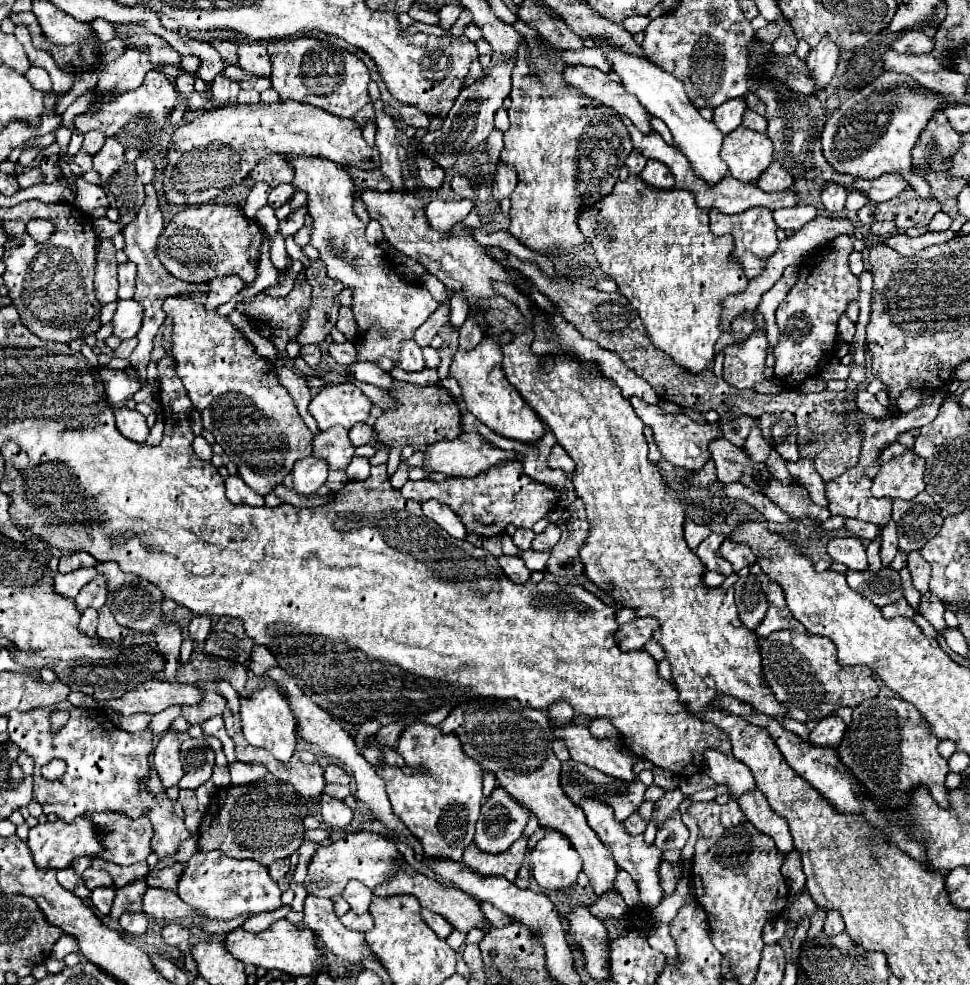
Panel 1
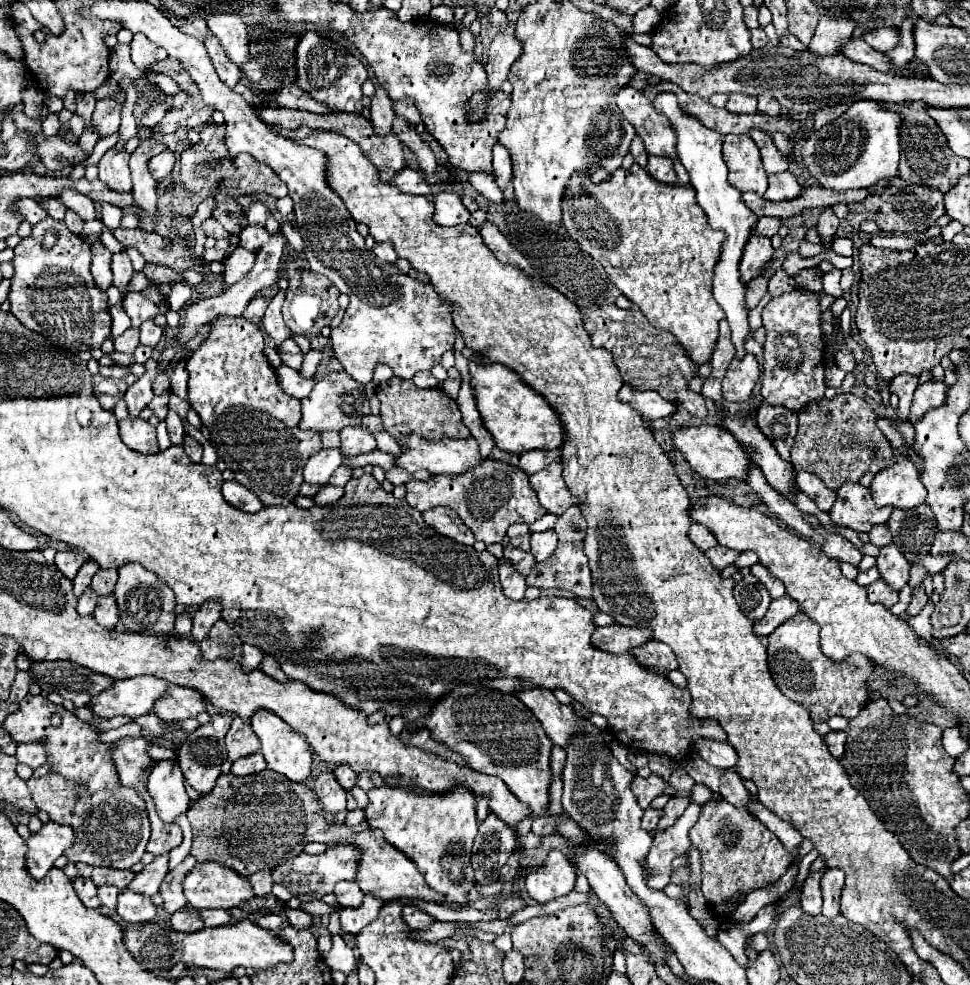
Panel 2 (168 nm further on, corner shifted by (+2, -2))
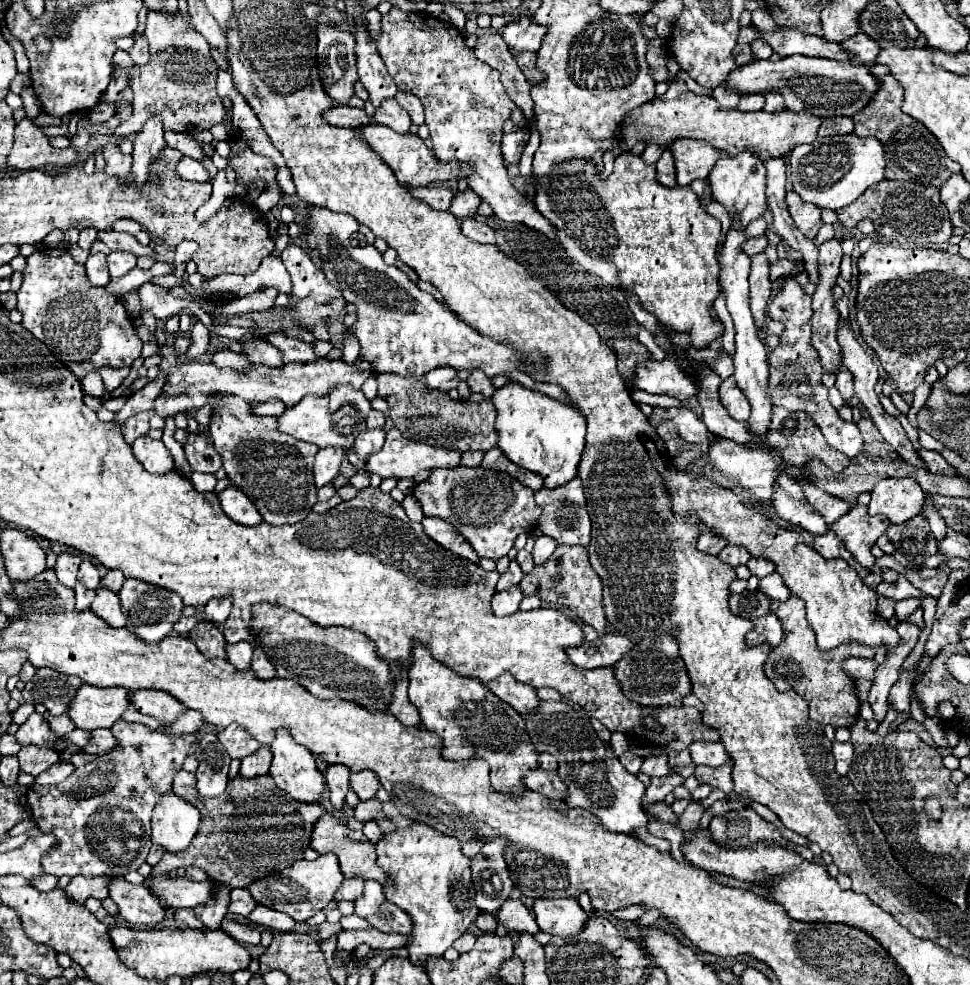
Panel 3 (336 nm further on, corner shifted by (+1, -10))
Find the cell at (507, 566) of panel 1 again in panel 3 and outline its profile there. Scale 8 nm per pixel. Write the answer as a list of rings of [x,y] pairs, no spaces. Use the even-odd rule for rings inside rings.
[[[510,587],[508,591],[500,591],[500,593],[494,593],[494,599],[492,599],[492,611],[496,617],[504,617],[504,615],[512,615],[518,611],[518,605],[520,601],[524,599],[524,593],[520,591],[520,587]]]

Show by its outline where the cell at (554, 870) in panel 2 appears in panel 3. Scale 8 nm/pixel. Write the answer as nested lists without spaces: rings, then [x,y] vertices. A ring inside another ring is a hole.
[[[536,899],[534,903],[534,917],[540,931],[558,937],[580,933],[588,923],[588,915],[578,899]]]

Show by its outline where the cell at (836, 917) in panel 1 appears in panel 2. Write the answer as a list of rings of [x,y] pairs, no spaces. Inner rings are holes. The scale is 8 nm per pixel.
[[[827,869],[821,877],[823,891],[823,915],[835,917],[839,915],[839,897],[845,883],[845,873],[841,869]]]

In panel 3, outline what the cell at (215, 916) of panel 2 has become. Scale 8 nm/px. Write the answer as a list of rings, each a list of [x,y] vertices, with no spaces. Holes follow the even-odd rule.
[[[224,919],[222,923],[224,931],[234,937],[236,941],[240,943],[246,943],[246,945],[258,945],[260,943],[260,929],[258,927],[250,927],[250,925],[242,925],[242,923],[236,923],[232,919]]]

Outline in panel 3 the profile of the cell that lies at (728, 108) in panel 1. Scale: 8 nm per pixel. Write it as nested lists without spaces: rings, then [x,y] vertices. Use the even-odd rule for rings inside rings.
[[[746,93],[746,95],[742,95],[742,99],[738,103],[740,111],[762,111],[764,105],[766,105],[766,101],[764,101],[762,93]]]

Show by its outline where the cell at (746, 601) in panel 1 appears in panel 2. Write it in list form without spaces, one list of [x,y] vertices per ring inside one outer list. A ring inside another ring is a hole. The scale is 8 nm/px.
[[[745,575],[735,585],[735,601],[741,607],[741,611],[753,621],[761,621],[767,613],[767,607],[771,603],[771,597],[763,583],[759,583],[753,575]]]

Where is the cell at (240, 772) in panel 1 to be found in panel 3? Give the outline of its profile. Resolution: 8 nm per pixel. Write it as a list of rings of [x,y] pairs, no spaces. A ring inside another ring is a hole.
[[[260,747],[258,751],[246,755],[242,759],[242,767],[240,767],[240,773],[244,777],[256,777],[256,775],[266,775],[268,773],[268,767],[272,763],[272,751],[270,747]]]

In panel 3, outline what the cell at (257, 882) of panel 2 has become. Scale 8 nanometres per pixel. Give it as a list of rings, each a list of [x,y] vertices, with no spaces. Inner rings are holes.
[[[232,889],[228,913],[236,913],[236,915],[242,915],[242,917],[248,917],[254,907],[256,907],[256,901],[252,899],[252,895],[248,895],[248,889]]]

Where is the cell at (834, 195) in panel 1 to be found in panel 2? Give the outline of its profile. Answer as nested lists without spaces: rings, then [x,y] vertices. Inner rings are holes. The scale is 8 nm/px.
[[[821,207],[817,231],[819,231],[823,243],[833,241],[833,235],[835,235],[835,231],[837,231],[837,225],[839,225],[839,217],[833,213],[833,207]]]

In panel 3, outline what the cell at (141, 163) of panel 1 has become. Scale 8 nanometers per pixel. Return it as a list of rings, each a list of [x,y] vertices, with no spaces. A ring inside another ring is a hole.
[[[182,157],[178,161],[178,175],[188,179],[188,181],[198,181],[198,183],[210,183],[212,181],[206,165],[202,165],[202,161],[196,161],[190,157]]]

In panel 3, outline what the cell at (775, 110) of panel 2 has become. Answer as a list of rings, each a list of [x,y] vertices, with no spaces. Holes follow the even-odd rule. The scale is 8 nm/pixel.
[[[768,91],[768,93],[764,93],[764,97],[766,97],[766,111],[768,113],[776,113],[776,111],[784,111],[786,109],[786,103],[784,103],[784,97],[782,95],[778,95],[776,91]]]

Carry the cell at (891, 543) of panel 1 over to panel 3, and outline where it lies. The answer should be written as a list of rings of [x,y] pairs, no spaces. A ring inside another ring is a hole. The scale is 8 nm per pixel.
[[[900,575],[896,583],[884,583],[884,581],[882,581],[882,583],[876,587],[876,593],[882,595],[882,597],[896,599],[896,601],[908,599],[908,597],[916,597],[916,599],[922,599],[924,597],[923,592],[920,591],[920,589],[916,589],[904,575]]]

